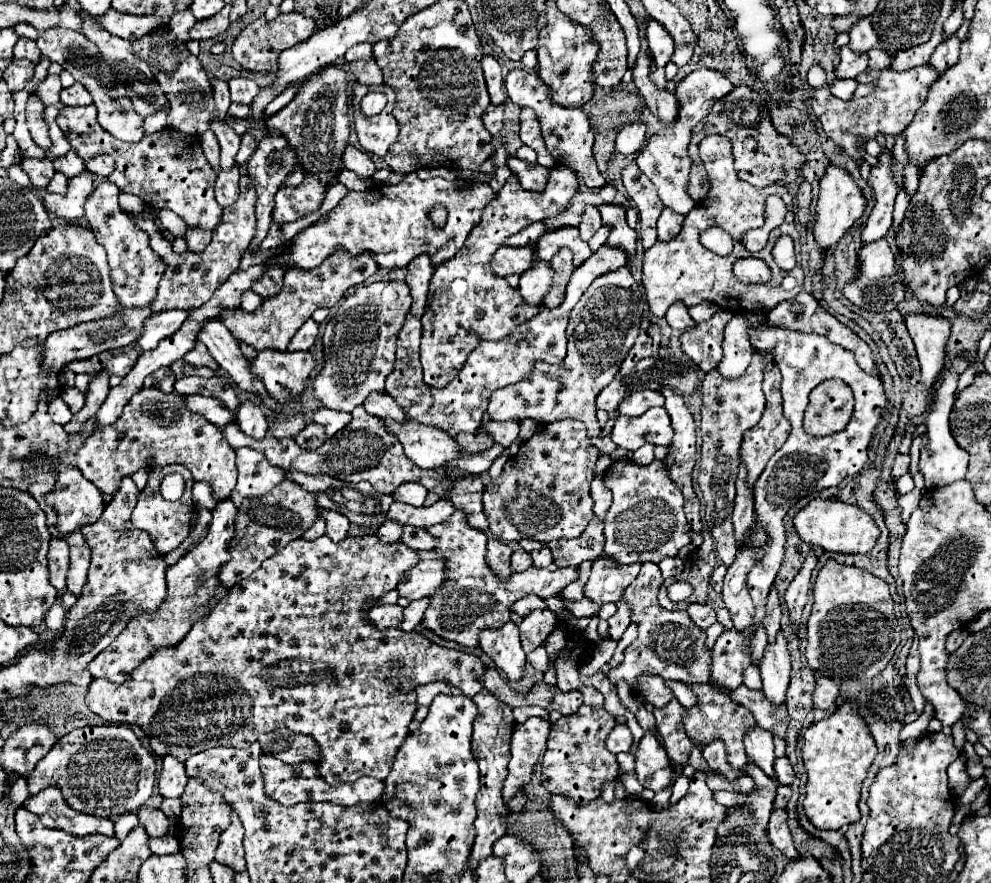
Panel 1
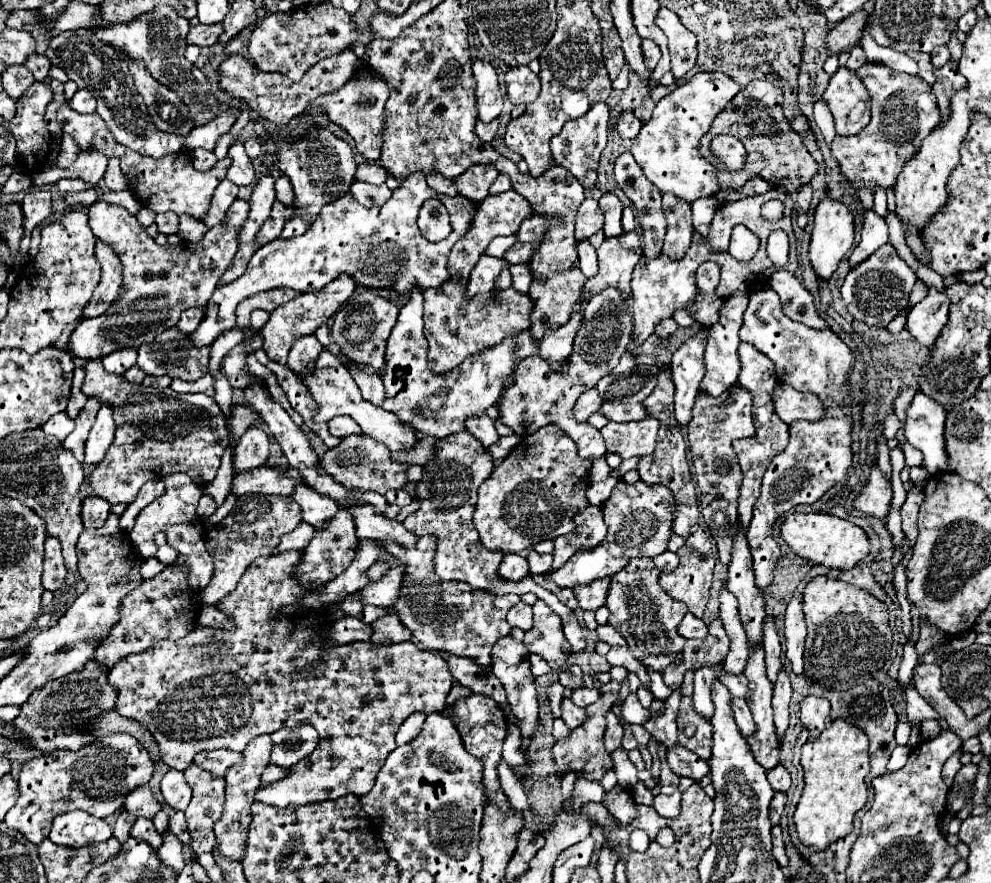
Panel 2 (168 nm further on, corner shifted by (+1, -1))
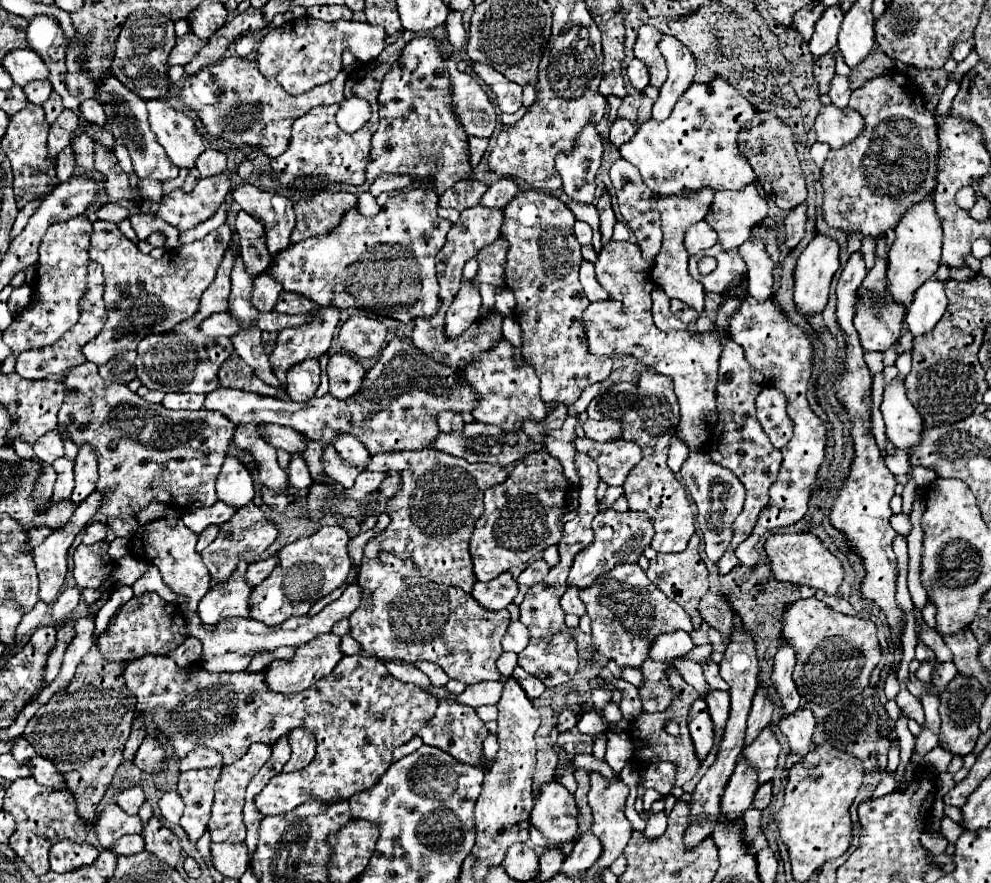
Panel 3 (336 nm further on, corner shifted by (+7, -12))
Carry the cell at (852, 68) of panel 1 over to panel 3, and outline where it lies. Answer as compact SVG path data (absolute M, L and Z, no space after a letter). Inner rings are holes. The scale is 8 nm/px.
M835 105L821 107L815 119L817 141L827 143L831 149L841 149L863 131L863 117L849 113L849 109L837 109Z

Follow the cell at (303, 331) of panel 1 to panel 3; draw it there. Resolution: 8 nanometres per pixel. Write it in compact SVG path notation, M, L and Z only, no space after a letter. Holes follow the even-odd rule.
M307 359L295 365L287 373L287 395L297 403L313 399L317 387L319 387L319 361L317 359Z

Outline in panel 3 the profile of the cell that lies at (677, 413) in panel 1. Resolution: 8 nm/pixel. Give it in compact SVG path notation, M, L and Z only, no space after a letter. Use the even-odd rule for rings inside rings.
M643 371L639 375L637 389L639 389L639 403L631 411L627 411L627 415L623 415L619 439L637 443L643 451L643 457L629 471L629 479L623 485L625 497L629 501L631 511L645 511L653 521L655 537L651 539L651 547L657 553L681 553L687 549L687 543L695 533L695 525L693 525L693 509L685 495L685 489L667 467L669 443L679 423L677 397L673 393L671 379L651 371Z

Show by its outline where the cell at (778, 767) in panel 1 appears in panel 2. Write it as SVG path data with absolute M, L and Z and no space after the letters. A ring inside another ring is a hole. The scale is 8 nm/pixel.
M781 764L767 772L767 780L777 792L787 792L791 788L791 776L789 776L787 768L783 768Z

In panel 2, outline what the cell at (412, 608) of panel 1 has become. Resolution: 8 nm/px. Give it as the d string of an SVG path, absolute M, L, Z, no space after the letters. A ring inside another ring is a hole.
M387 614L379 620L373 622L373 636L371 642L373 644L395 644L395 642L405 642L409 640L413 634L401 624L399 616L395 614Z

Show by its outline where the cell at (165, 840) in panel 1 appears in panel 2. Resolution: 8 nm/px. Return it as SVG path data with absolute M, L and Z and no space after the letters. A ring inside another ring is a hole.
M137 818L137 822L131 828L131 836L137 838L137 840L143 840L147 844L151 844L151 848L155 848L155 850L161 848L161 840L163 840L161 834L155 830L153 822L149 822L145 818Z

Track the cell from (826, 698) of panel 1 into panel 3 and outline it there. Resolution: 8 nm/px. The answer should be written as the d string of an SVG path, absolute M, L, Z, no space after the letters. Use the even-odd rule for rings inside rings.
M799 709L797 713L793 713L787 719L779 721L779 731L787 737L791 753L797 755L807 755L811 751L811 735L815 729L815 717L809 709Z

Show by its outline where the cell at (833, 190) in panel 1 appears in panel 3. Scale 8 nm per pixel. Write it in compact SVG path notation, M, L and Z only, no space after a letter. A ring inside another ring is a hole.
M815 235L813 241L805 247L805 251L801 253L797 267L795 267L795 285L793 285L793 301L797 311L803 317L811 317L817 315L825 309L827 299L829 299L829 287L833 281L833 275L839 269L839 245L825 235Z

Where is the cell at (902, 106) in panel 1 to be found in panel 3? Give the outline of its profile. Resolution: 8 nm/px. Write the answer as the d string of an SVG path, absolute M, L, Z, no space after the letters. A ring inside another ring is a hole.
M897 69L879 75L867 81L861 89L853 91L851 109L863 115L865 129L847 147L829 151L827 155L821 171L823 219L831 229L845 231L847 235L861 233L863 237L873 237L877 241L881 239L881 235L885 235L885 231L899 225L899 219L903 217L903 211L907 211L907 207L913 207L915 203L919 203L919 199L923 199L923 195L931 195L935 191L935 155L939 151L937 121L935 115L925 109L923 93L911 83L905 73Z

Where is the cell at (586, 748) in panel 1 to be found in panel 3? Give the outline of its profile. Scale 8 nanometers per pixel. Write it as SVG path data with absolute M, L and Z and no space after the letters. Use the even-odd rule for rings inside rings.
M597 687L591 693L591 701L593 701L593 705L597 705L597 709L603 709L609 703L609 699L611 699L611 689L607 689L607 687Z

